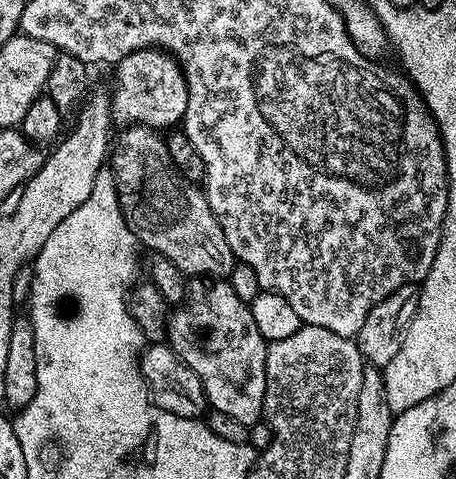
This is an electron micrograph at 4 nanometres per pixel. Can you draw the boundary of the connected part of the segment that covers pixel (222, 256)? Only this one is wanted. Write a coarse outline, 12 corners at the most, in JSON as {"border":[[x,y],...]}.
{"border":[[157,130],[110,149],[137,242],[189,278],[238,262],[203,188]]}

